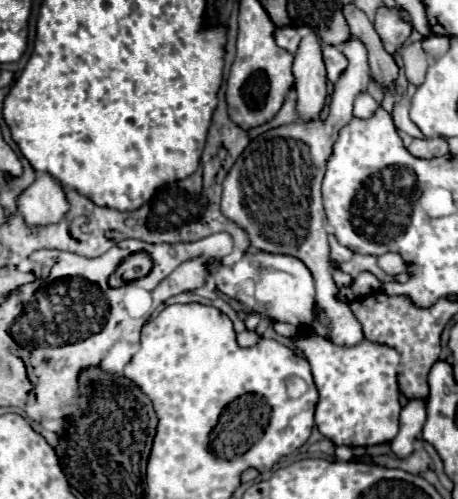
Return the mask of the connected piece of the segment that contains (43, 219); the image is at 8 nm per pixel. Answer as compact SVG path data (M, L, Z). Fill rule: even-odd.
M38 173L34 183L18 195L16 207L26 225L38 227L58 223L68 211L68 201L60 183L52 175Z

